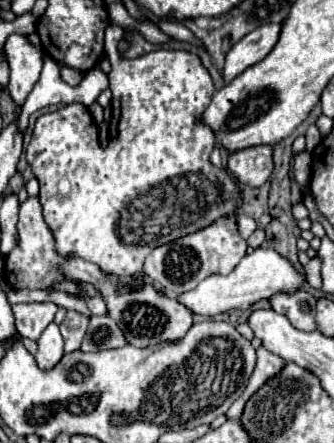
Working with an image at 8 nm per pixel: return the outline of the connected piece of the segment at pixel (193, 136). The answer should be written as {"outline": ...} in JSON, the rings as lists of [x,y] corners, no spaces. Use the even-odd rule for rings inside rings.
{"outline":[[[109,24],[109,27],[105,29],[104,36],[104,50],[111,64],[111,72],[108,74],[109,88],[113,93],[113,103],[117,103],[115,111],[113,111],[111,135],[109,135],[111,139],[109,139],[107,149],[103,149],[100,145],[97,123],[87,107],[75,103],[75,105],[67,105],[67,107],[55,112],[41,115],[37,119],[35,129],[33,129],[33,137],[31,137],[29,145],[27,145],[27,163],[31,165],[31,171],[39,181],[39,201],[41,201],[41,207],[43,207],[43,219],[45,219],[47,227],[51,229],[51,233],[55,237],[57,255],[61,255],[61,257],[81,257],[81,259],[85,259],[89,263],[99,265],[99,269],[103,273],[113,273],[117,277],[135,277],[135,275],[141,275],[141,265],[143,265],[145,257],[157,245],[165,245],[165,243],[169,243],[169,241],[173,241],[177,237],[199,231],[199,229],[211,225],[219,215],[231,215],[233,209],[237,209],[241,205],[241,195],[235,189],[235,177],[229,171],[223,171],[223,169],[213,167],[209,163],[209,153],[216,146],[217,140],[213,135],[213,131],[207,125],[199,123],[199,115],[211,103],[215,87],[213,87],[211,75],[203,67],[201,59],[197,55],[193,55],[193,53],[187,53],[187,51],[167,51],[167,49],[159,49],[159,51],[147,53],[147,55],[137,57],[137,59],[119,59],[116,42],[118,42],[120,32],[124,32],[123,28]]]}

